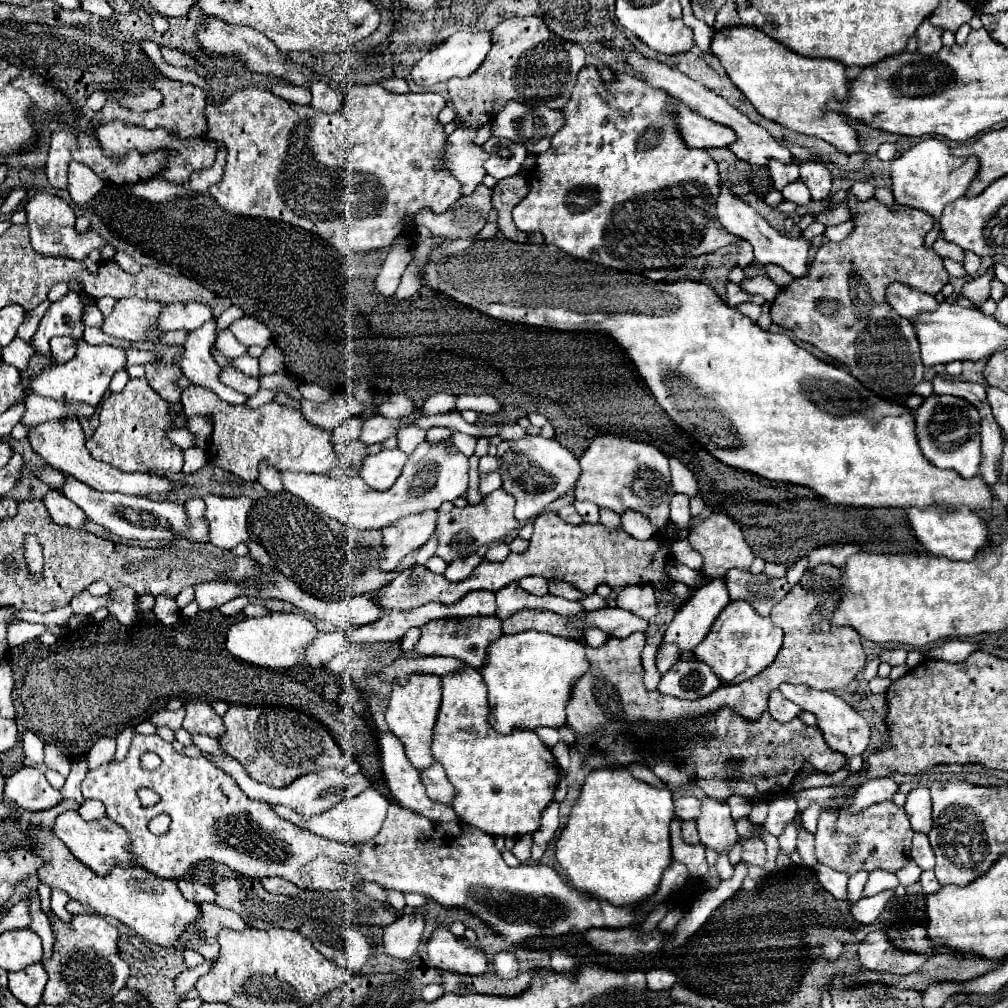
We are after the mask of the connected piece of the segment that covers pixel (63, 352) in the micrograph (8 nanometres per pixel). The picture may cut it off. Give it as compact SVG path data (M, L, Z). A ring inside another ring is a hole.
M60 336L60 338L52 338L50 340L50 348L52 348L52 356L56 360L68 362L72 360L72 356L76 356L76 344L78 340L72 336Z

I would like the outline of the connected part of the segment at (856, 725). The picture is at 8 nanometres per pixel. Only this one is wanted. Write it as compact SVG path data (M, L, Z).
M780 684L780 692L794 704L802 706L802 710L808 710L812 714L816 714L818 718L818 728L824 732L824 740L826 744L836 750L842 752L846 758L852 758L856 754L864 754L868 744L870 744L870 726L868 722L840 696L834 696L832 692L822 692L822 690L814 690L808 688L804 684Z

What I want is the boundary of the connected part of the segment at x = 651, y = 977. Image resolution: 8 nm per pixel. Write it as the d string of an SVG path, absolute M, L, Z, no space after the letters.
M652 968L646 974L646 982L648 982L650 990L658 992L658 990L668 990L668 986L672 986L676 982L676 976L664 968Z

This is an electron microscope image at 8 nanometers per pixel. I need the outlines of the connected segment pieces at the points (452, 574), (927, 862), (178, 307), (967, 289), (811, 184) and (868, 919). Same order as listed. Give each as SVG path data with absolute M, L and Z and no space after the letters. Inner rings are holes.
M472 554L472 556L464 558L464 560L454 560L452 564L448 564L444 576L446 576L450 582L460 582L460 580L468 578L480 562L482 562L482 558L480 558L478 554Z
M914 834L910 858L912 858L922 870L932 870L932 868L934 868L934 852L932 852L932 848L930 848L930 842L928 842L928 836L926 836L926 834Z
M200 302L166 304L158 316L160 324L156 328L160 328L160 332L170 332L170 330L190 332L200 328L210 318L212 318L212 312L208 304L200 304Z
M994 266L988 268L988 272L984 272L978 278L972 278L970 282L964 284L962 296L966 296L968 300L972 300L976 306L980 306L982 302L986 302L990 298L990 288L992 288L992 276L994 274Z
M804 162L800 164L800 180L808 186L812 200L828 200L832 188L832 174L822 162Z
M882 890L880 894L876 896L870 896L870 898L862 898L860 902L854 904L854 918L860 922L860 924L872 924L878 920L878 916L882 914L884 906L894 898L894 892L892 890Z

